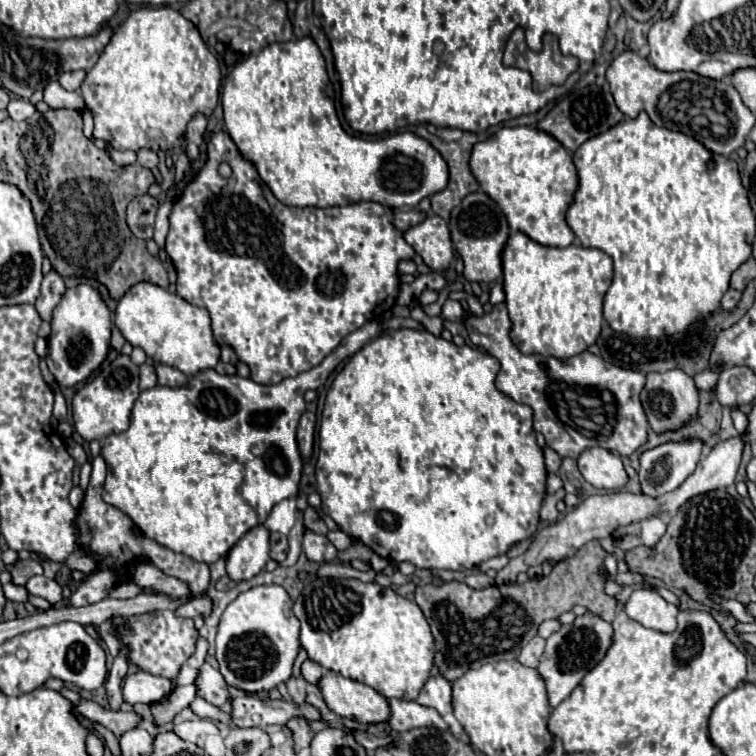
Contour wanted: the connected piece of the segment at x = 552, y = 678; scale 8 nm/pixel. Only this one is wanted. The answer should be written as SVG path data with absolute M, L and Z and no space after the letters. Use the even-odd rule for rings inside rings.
M590 612L576 618L572 624L564 624L556 634L552 634L546 640L546 648L536 670L546 682L550 708L556 708L564 698L570 696L570 692L582 682L582 678L606 656L608 648L612 646L612 640L614 640L612 624Z

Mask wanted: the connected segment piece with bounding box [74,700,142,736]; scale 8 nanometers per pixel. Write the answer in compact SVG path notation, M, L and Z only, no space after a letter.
M80 700L80 704L74 708L74 712L82 712L86 718L90 718L92 722L98 722L102 726L106 726L108 730L112 730L116 736L122 736L126 730L136 728L142 718L136 712L122 712L122 710L106 710L102 706L98 706L92 700Z

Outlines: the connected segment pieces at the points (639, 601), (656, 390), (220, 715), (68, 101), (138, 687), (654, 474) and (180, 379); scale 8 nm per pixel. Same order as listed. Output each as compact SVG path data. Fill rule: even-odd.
M634 590L624 610L632 620L658 632L674 632L678 624L678 606L666 602L654 590Z
M670 370L670 372L662 372L662 374L650 372L646 378L648 380L646 380L646 386L644 386L640 398L642 398L642 406L646 410L646 416L648 416L648 424L656 434L662 434L668 430L680 430L684 424L698 418L700 398L698 398L698 388L696 388L692 376L688 376L686 372Z
M192 702L192 704L190 704L190 710L192 710L196 716L200 716L200 718L212 718L212 720L220 720L220 722L232 724L228 714L224 714L222 710L218 710L216 706L212 706L212 704L208 704L208 702Z
M50 82L44 88L44 102L50 108L74 108L74 110L84 110L84 102L76 92L64 90L58 82Z
M138 670L134 674L128 674L122 684L122 696L128 704L152 704L158 702L162 696L166 696L172 690L172 684L168 678L154 676L150 672Z
M698 440L668 442L646 450L640 456L640 486L642 494L656 498L676 490L696 468L702 454Z
M160 364L156 368L156 374L158 374L158 384L160 386L182 386L188 382L188 376L182 374L180 370L172 368L172 366L164 366Z

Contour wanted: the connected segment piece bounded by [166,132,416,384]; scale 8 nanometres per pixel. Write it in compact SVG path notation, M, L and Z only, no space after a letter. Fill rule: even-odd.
M226 132L214 134L212 140L208 142L208 162L198 172L198 176L188 184L186 192L182 194L182 198L172 208L170 232L168 232L168 238L166 238L166 252L172 258L172 264L174 264L176 274L178 274L176 294L182 296L190 304L204 306L210 312L214 340L218 344L228 344L228 346L232 346L236 350L238 360L248 364L250 378L254 382L258 382L258 384L278 384L280 380L284 380L288 376L298 376L298 374L318 366L342 342L344 336L348 336L350 332L362 328L366 322L374 320L384 310L392 310L394 304L396 304L396 298L400 294L398 262L402 258L412 258L416 252L414 252L412 246L408 246L404 242L402 232L398 232L390 224L392 208L386 208L386 206L382 206L378 202L354 202L354 204L332 206L332 208L292 208L292 220L282 222L272 212L272 208L270 208L270 204L268 204L268 200L266 200L258 180L260 180L260 176L258 176L256 166L240 154L240 150L232 142L232 138ZM222 162L230 164L230 168L232 168L232 176L230 178L224 178L218 172L218 166Z

